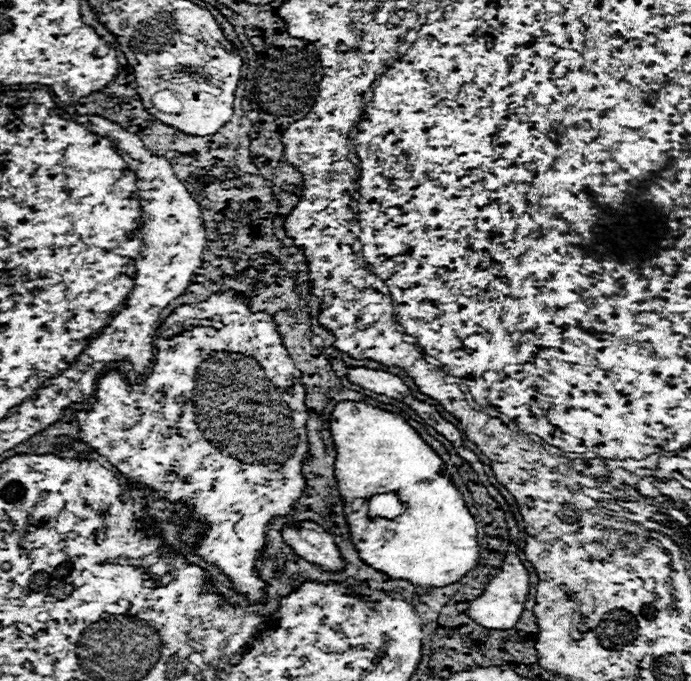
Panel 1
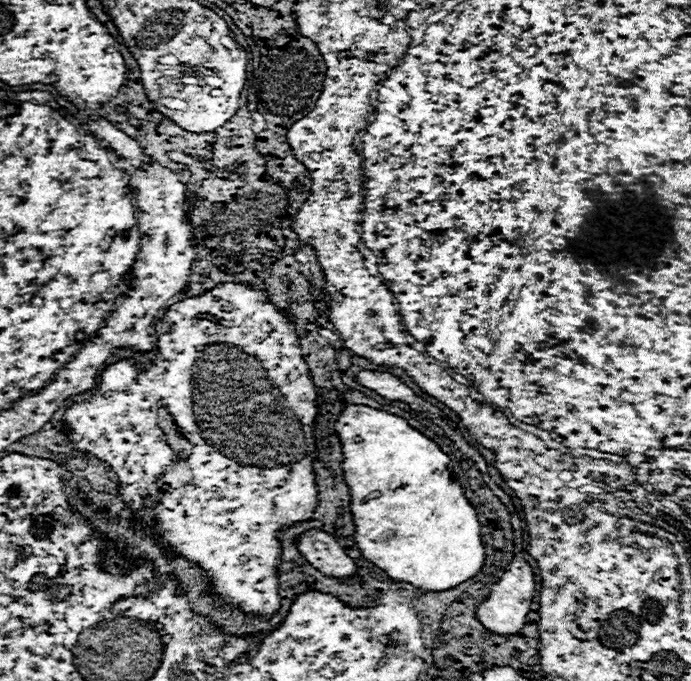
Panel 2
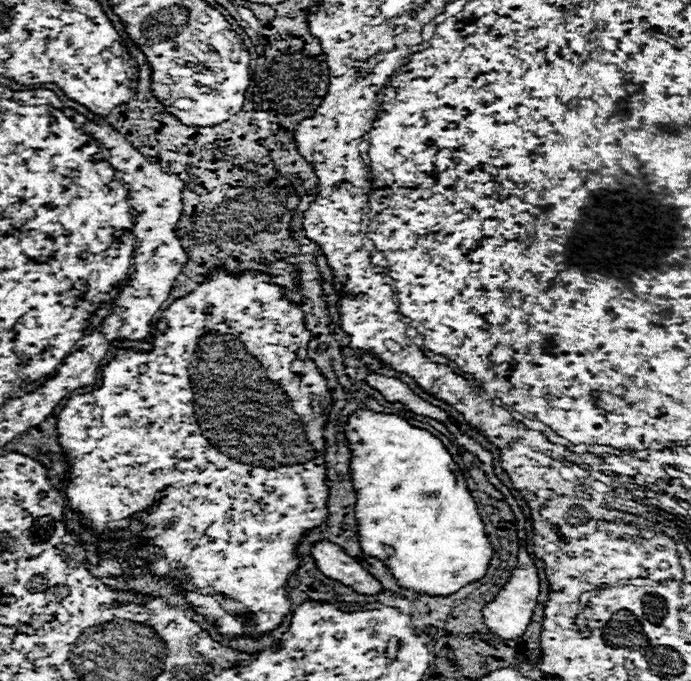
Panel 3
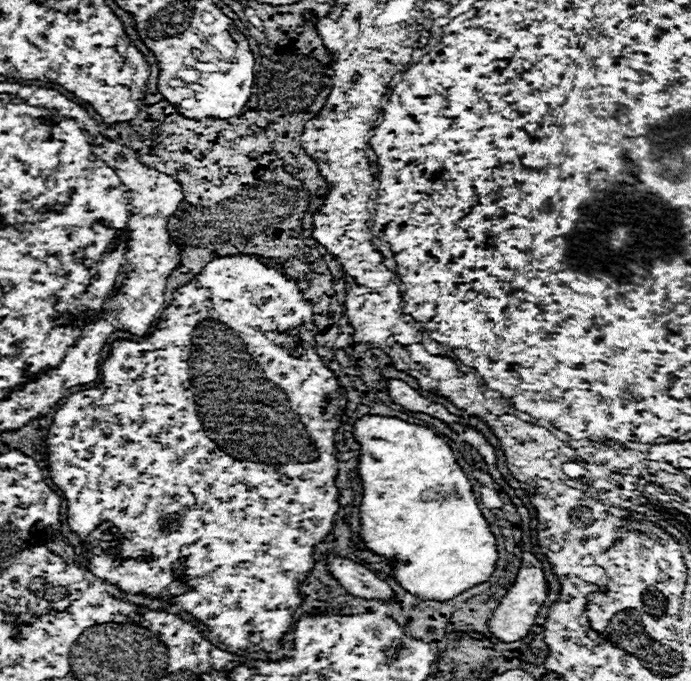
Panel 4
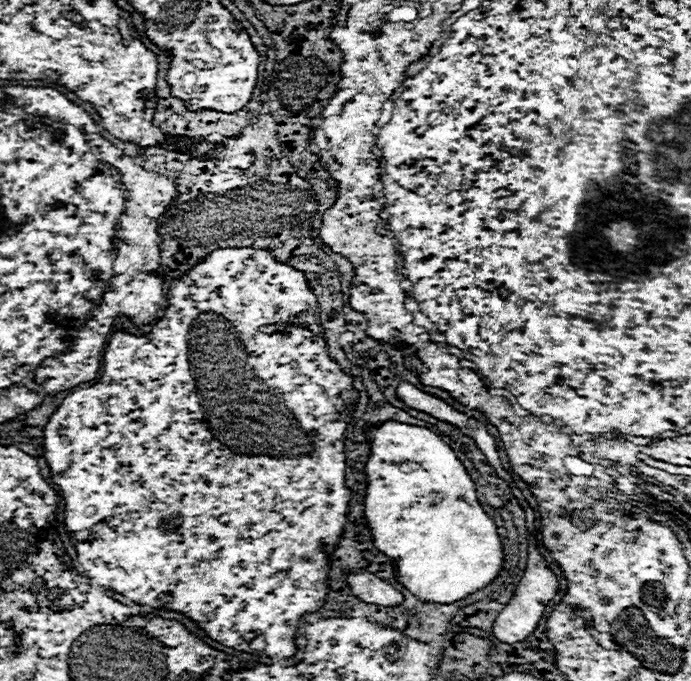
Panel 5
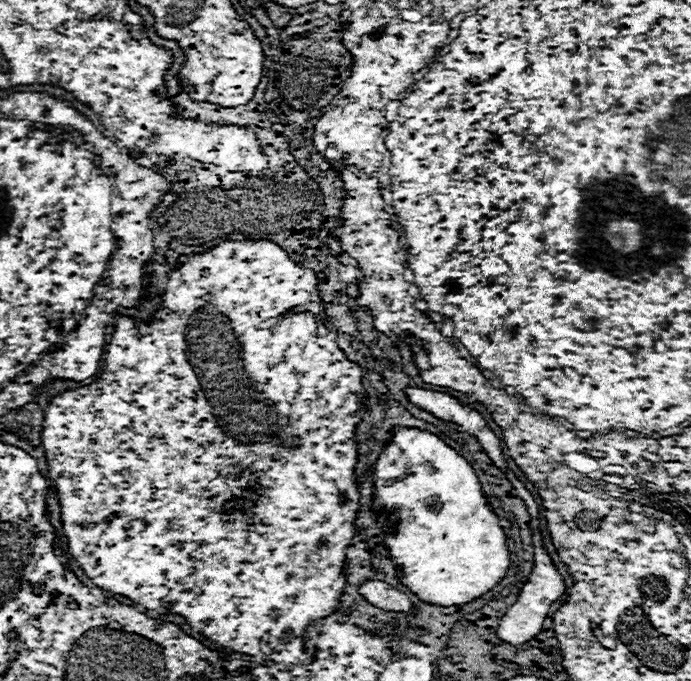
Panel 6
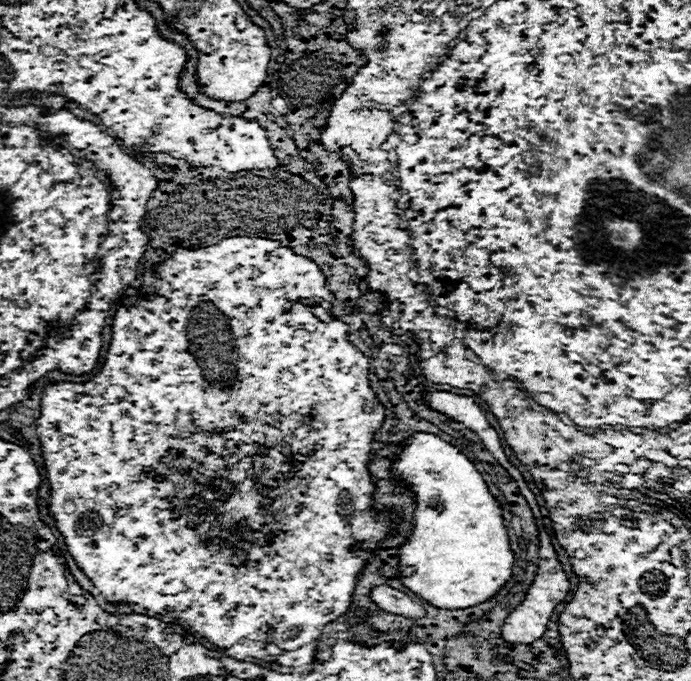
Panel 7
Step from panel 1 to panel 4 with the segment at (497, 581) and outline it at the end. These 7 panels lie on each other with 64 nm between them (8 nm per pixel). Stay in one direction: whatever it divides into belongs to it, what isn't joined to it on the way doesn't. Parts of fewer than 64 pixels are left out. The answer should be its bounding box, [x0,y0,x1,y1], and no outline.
[488,572,546,642]

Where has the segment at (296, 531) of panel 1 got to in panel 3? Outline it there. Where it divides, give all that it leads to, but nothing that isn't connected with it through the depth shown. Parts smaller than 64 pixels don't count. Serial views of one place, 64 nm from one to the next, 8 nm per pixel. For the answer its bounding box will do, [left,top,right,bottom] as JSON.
[310,540,382,594]

